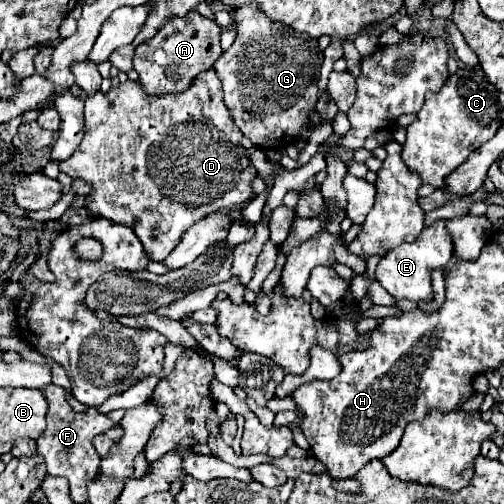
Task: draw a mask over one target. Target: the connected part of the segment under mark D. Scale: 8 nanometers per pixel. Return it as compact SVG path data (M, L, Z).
M213 69L203 71L197 75L197 79L189 85L187 91L177 93L177 95L163 95L163 97L151 97L147 93L141 91L139 81L125 81L119 83L117 87L111 87L109 93L101 93L97 91L93 97L85 99L85 115L87 115L87 123L85 123L85 135L83 141L79 143L79 147L75 149L75 153L63 161L59 165L61 173L67 173L71 179L85 179L87 183L91 183L95 187L95 191L89 195L89 203L87 207L93 211L93 215L117 215L119 223L125 223L129 227L133 227L133 231L139 231L139 241L143 245L143 249L147 249L147 257L151 257L151 261L163 261L173 247L177 245L177 241L183 237L183 233L189 229L189 225L197 223L199 219L207 217L209 213L217 213L217 211L229 211L235 207L243 207L247 205L247 201L251 199L251 177L257 173L251 165L251 161L245 157L245 149L239 145L239 139L243 137L243 133L239 133L237 125L233 123L233 117L229 113L229 109L223 103L223 91L221 91L221 83L217 79L217 73Z

